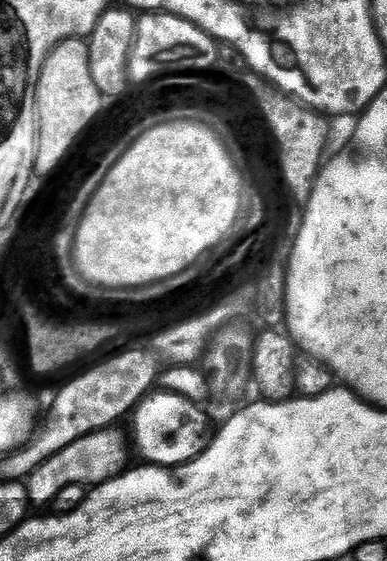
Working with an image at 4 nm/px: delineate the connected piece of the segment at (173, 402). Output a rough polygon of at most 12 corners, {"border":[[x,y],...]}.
{"border":[[165,390],[137,404],[134,444],[173,468],[206,449],[197,403]]}

